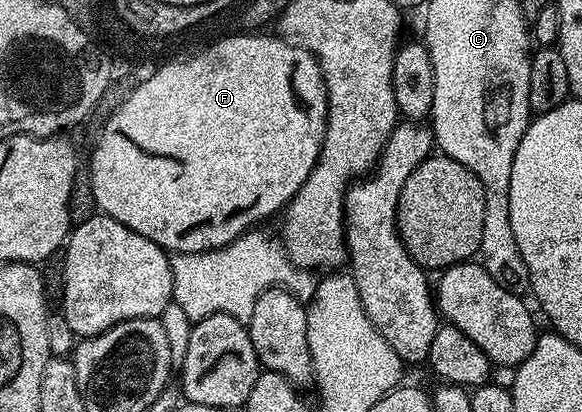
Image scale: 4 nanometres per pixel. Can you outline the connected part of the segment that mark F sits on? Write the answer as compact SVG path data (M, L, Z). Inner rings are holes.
M274 34L266 38L227 38L226 44L212 46L208 53L196 54L195 60L164 64L155 76L148 78L148 83L132 93L132 98L116 110L113 118L106 116L104 124L88 165L97 211L128 226L128 230L136 230L136 234L144 234L144 238L156 242L167 253L210 251L251 231L257 220L266 220L273 212L281 213L300 186L304 186L316 166L326 133L326 83L313 54L289 39Z

